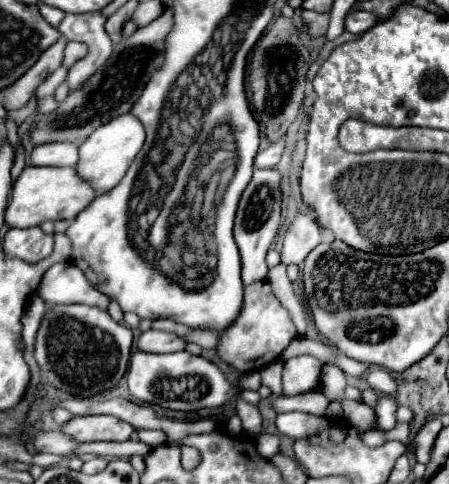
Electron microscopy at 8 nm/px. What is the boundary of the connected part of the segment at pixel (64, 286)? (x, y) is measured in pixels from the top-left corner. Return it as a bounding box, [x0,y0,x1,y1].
[36,263,108,307]

